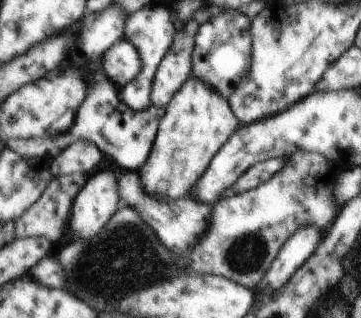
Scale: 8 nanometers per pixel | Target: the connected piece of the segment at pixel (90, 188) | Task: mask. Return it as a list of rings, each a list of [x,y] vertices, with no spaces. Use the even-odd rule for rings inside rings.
[[[110,171],[89,176],[74,202],[68,229],[78,239],[90,239],[104,229],[120,209],[121,200]]]

